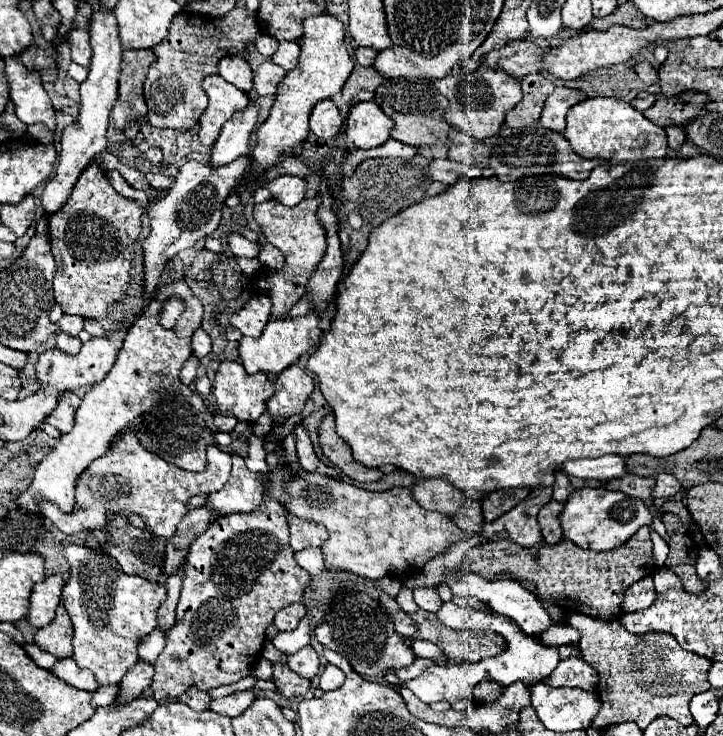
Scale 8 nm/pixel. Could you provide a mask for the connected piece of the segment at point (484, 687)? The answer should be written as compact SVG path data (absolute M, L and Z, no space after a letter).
M483 680L477 688L475 688L475 700L479 702L489 702L489 700L497 700L503 694L503 684L495 684L495 680Z

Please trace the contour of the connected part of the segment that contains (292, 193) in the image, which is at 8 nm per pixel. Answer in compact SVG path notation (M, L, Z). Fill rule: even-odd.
M283 174L283 176L277 176L277 178L269 180L267 188L269 188L269 192L273 194L275 200L283 202L285 206L295 206L305 198L307 180L301 178L301 176Z

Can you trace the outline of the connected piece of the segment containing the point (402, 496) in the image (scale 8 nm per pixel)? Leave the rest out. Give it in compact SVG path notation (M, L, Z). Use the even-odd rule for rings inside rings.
M287 468L273 472L273 488L271 494L279 500L287 510L297 514L303 520L311 520L317 524L325 524L329 532L325 564L329 570L347 570L371 580L379 580L385 576L399 578L401 574L411 574L421 570L431 558L447 552L447 548L455 542L465 540L465 532L449 520L449 516L439 512L429 512L421 508L409 488L391 488L387 492L367 492L343 480L331 480L327 476L319 476L317 472L297 472L297 478L287 474Z

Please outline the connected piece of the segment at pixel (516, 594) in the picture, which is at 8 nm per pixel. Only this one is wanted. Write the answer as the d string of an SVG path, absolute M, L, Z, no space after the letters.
M461 568L459 572L445 574L443 580L449 584L449 588L453 590L455 596L475 596L477 600L487 602L493 612L503 614L507 618L513 618L523 628L525 634L539 636L539 634L543 634L553 624L549 614L547 614L547 610L541 606L541 602L531 592L527 592L519 582L513 582L513 580L493 580L491 582L491 580L479 576L479 574L467 572L465 568Z

